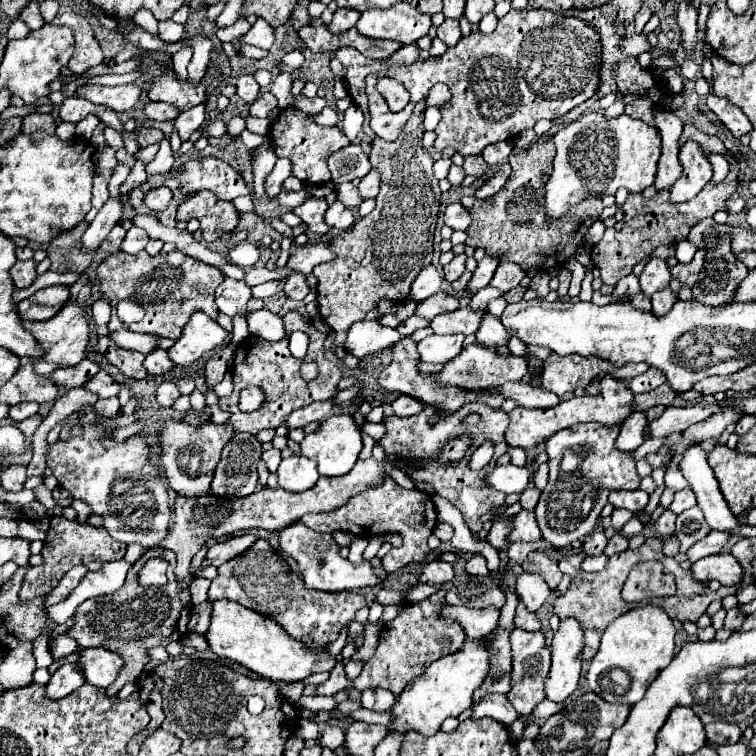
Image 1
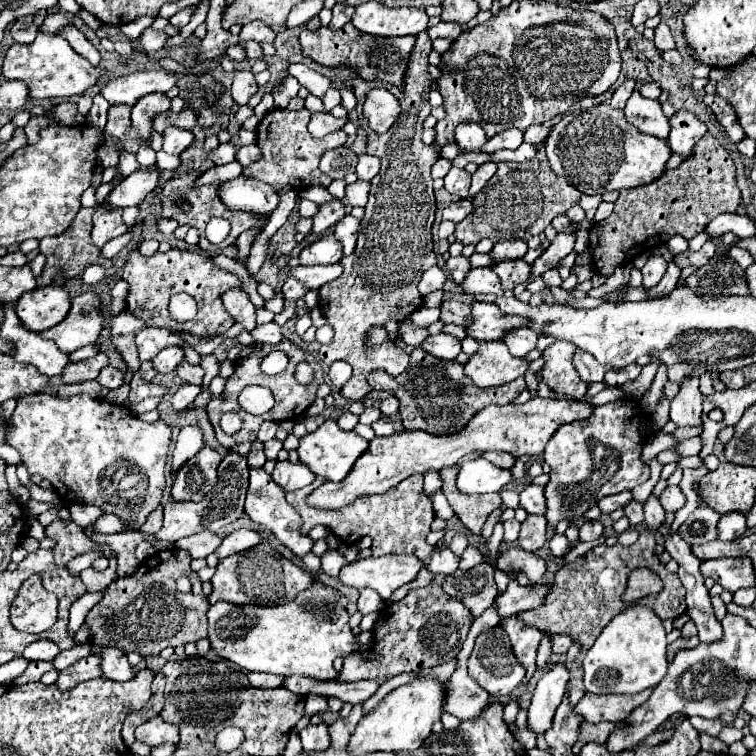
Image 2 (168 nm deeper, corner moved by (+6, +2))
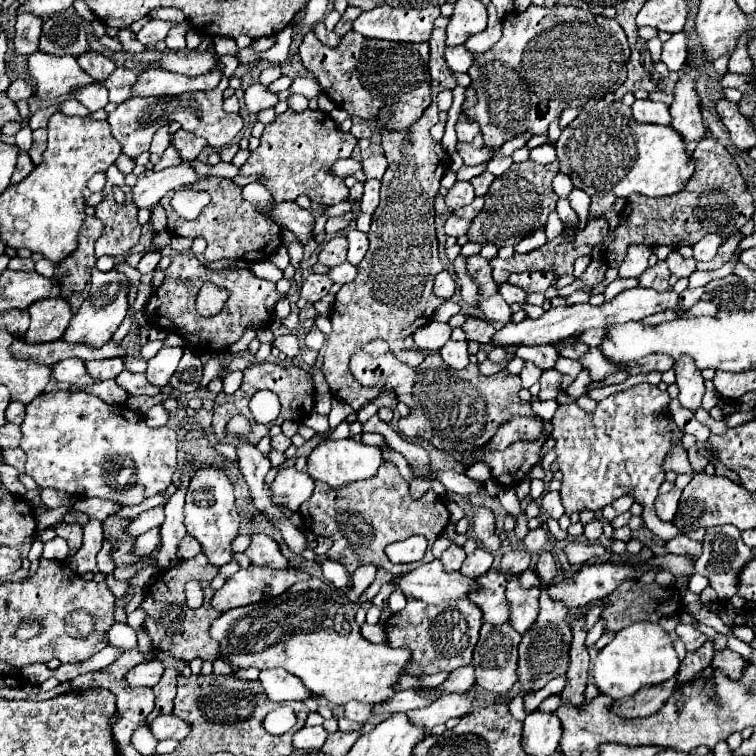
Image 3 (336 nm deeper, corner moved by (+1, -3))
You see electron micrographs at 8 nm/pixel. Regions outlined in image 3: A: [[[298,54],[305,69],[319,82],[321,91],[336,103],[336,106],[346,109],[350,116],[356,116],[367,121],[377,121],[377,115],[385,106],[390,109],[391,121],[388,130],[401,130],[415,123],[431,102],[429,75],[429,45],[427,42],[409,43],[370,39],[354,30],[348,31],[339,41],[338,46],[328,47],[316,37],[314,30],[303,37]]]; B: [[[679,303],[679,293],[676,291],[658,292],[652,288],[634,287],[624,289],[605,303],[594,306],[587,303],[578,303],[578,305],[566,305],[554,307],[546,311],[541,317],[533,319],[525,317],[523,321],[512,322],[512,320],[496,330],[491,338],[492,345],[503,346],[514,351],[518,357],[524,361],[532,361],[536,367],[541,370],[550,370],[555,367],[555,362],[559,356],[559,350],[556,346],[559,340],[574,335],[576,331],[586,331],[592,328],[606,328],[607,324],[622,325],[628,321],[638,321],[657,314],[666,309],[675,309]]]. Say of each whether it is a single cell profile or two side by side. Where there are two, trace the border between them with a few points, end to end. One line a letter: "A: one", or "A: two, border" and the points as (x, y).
A: one
B: two, border (555, 345), (553, 343), (518, 345), (512, 349)

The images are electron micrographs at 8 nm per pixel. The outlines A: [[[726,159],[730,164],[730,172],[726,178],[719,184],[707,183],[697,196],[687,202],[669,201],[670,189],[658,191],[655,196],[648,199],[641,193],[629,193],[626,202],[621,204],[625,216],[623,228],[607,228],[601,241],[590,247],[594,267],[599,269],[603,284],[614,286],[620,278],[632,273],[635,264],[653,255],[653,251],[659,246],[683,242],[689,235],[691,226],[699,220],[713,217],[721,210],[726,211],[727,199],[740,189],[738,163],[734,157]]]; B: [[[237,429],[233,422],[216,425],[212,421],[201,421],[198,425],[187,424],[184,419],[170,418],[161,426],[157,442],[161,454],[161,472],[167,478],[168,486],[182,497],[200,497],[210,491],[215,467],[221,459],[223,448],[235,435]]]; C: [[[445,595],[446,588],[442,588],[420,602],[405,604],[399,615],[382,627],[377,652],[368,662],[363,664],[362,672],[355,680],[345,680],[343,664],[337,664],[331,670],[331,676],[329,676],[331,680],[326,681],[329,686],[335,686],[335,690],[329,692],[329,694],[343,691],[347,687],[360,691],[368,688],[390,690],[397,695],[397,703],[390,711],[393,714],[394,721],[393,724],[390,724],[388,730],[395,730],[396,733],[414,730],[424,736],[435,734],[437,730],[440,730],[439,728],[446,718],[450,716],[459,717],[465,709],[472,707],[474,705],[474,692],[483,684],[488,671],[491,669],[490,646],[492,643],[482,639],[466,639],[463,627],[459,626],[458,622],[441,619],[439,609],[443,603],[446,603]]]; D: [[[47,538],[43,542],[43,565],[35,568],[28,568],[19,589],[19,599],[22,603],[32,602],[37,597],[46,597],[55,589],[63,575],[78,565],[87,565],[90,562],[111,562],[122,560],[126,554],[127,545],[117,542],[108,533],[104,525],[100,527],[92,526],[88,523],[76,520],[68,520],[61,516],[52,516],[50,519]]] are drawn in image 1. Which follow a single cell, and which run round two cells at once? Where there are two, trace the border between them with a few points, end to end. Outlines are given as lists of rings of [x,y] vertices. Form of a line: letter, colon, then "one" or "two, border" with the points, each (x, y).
A: one
B: one
C: two, border (466, 639), (461, 647), (454, 652), (435, 659), (397, 695)
D: one

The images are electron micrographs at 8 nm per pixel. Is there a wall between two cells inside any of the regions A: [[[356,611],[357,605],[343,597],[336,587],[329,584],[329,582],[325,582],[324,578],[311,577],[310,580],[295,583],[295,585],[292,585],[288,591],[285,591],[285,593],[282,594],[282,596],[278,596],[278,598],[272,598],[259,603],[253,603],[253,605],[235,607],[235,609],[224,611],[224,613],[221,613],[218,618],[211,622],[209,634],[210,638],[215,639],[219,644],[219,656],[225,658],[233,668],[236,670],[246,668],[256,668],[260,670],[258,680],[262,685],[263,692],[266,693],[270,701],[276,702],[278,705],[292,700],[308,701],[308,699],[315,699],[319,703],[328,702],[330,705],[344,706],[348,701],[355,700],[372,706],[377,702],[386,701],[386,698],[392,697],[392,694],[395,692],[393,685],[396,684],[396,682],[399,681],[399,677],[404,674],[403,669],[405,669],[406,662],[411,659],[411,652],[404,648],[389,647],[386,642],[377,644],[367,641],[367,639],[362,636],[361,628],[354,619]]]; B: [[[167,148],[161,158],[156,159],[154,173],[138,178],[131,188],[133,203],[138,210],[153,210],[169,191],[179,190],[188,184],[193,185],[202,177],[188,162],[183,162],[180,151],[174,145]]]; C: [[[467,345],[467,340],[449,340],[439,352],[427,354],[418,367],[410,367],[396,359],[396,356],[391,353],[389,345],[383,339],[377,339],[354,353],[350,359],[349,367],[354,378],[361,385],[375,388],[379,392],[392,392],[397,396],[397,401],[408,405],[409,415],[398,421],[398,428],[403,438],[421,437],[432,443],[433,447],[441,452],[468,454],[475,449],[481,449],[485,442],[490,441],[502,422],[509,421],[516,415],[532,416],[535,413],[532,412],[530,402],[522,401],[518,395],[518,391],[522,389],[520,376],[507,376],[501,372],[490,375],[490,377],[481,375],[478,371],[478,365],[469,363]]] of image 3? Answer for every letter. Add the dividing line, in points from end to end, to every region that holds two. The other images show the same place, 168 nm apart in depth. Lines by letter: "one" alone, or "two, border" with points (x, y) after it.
A: two, border (260, 670), (272, 667), (283, 668), (295, 675), (310, 690), (319, 693), (326, 701)
B: two, border (182, 163), (167, 166), (154, 172)
C: two, border (439, 352), (439, 356), (454, 368), (463, 368), (469, 364)

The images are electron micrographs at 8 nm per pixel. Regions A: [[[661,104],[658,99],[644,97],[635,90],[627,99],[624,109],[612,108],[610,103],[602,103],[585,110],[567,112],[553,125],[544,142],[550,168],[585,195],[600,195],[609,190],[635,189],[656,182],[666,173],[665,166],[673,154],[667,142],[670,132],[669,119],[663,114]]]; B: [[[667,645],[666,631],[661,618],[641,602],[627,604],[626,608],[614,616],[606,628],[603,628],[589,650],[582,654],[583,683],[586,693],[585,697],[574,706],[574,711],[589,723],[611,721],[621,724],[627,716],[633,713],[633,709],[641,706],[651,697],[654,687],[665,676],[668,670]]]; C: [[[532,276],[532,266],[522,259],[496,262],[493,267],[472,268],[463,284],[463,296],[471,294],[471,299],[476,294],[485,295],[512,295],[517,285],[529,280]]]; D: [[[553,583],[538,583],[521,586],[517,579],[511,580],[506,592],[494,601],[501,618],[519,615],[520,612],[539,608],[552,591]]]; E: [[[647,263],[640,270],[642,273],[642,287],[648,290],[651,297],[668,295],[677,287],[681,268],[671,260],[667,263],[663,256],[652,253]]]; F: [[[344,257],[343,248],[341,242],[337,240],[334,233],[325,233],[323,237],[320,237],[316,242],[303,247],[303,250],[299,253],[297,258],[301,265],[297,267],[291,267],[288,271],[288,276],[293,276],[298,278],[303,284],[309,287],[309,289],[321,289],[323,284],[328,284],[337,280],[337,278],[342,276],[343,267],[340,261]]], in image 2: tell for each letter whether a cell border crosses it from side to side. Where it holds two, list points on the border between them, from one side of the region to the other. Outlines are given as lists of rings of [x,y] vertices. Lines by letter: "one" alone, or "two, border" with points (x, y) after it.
A: two, border (624, 109), (624, 117), (634, 126), (645, 133), (666, 139)
B: two, border (653, 688), (648, 687), (632, 694), (586, 693)
C: two, border (492, 267), (491, 269), (500, 279), (502, 290), (505, 293)
D: one
E: two, border (668, 263), (661, 279), (653, 287), (647, 289)
F: two, border (339, 262), (320, 264), (301, 265)

